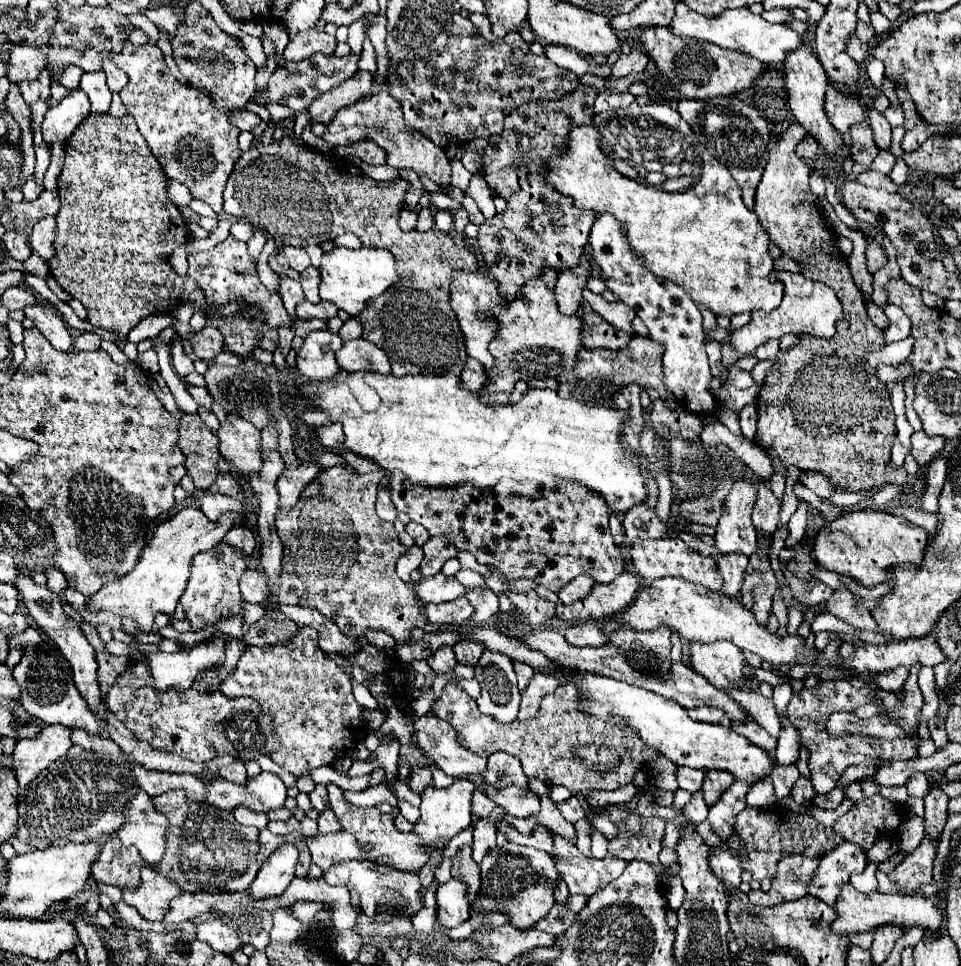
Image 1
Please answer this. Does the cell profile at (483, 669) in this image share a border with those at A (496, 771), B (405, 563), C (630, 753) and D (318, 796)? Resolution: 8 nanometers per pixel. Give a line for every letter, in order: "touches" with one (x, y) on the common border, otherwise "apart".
A: apart
B: apart
C: touches (491, 715)
D: apart

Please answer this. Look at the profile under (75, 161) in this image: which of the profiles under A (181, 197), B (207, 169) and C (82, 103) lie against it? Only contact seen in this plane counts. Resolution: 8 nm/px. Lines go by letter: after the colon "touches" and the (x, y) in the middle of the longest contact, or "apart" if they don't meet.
A: touches (167, 196)
B: touches (148, 146)
C: touches (77, 127)

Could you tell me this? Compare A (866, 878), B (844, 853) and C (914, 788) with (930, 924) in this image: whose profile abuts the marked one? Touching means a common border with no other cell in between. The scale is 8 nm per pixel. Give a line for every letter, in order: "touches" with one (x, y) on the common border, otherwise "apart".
A: touches (861, 890)
B: touches (839, 891)
C: apart

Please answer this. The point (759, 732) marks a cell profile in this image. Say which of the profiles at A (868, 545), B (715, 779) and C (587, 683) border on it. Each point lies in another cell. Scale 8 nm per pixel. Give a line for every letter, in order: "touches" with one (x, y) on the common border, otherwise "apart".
A: apart
B: apart
C: touches (751, 741)

